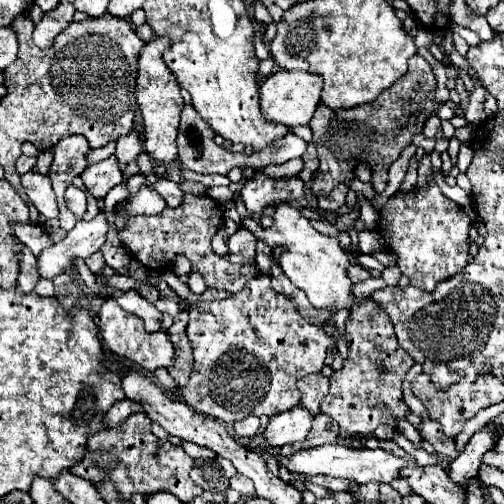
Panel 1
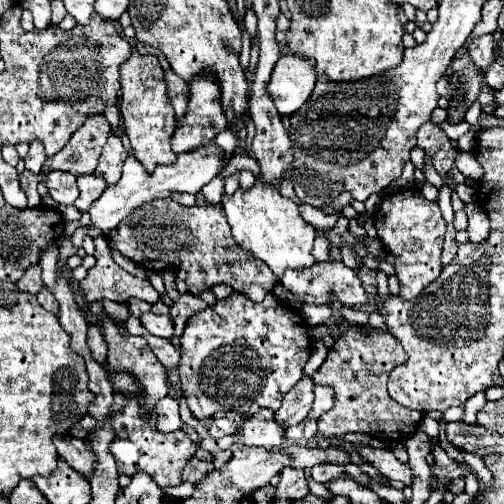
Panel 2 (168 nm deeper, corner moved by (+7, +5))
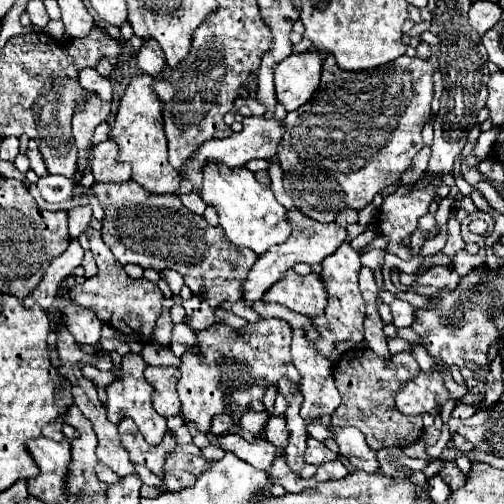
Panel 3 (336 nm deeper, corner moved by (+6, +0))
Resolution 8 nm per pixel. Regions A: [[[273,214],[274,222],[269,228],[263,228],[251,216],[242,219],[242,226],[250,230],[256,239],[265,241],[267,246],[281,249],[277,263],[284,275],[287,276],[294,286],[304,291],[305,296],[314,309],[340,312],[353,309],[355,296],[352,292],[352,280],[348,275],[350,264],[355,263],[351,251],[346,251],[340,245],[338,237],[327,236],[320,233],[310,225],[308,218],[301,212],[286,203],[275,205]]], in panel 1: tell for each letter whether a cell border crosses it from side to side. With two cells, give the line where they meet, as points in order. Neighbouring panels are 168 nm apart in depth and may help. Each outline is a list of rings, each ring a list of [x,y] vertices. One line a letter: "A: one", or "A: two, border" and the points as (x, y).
A: one

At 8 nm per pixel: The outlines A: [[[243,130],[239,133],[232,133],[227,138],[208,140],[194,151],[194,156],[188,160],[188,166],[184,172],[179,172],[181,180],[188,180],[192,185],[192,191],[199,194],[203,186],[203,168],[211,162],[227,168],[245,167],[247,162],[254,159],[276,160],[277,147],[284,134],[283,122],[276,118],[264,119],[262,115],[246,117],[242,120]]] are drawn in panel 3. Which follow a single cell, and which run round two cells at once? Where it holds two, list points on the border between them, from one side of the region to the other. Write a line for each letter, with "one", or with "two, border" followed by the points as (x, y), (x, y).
A: one

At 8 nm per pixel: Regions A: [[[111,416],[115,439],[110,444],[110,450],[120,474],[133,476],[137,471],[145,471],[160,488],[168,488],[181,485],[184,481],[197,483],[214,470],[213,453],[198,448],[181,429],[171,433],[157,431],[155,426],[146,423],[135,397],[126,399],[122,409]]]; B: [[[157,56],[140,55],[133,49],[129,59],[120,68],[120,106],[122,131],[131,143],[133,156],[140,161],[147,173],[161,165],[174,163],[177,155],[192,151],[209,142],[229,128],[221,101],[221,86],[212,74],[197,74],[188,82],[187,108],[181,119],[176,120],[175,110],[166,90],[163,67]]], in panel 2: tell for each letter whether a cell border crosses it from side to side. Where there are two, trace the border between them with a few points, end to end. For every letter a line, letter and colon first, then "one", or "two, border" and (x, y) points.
A: two, border (197, 447), (182, 469), (182, 481)
B: two, border (177, 120), (170, 136), (170, 148), (176, 155)

